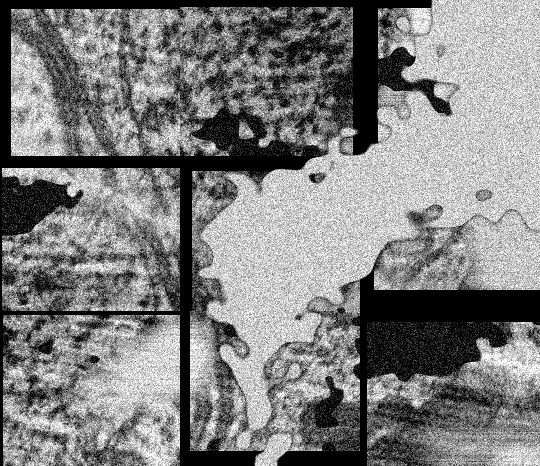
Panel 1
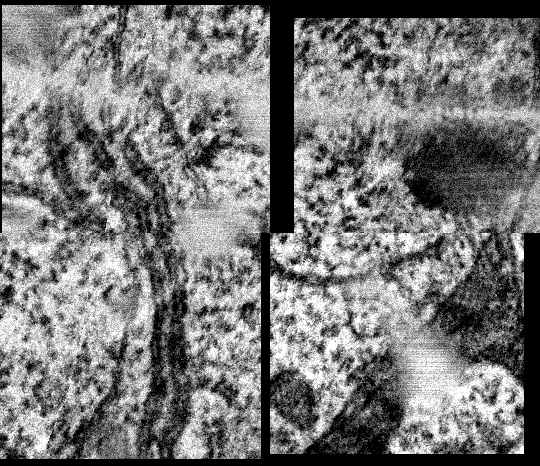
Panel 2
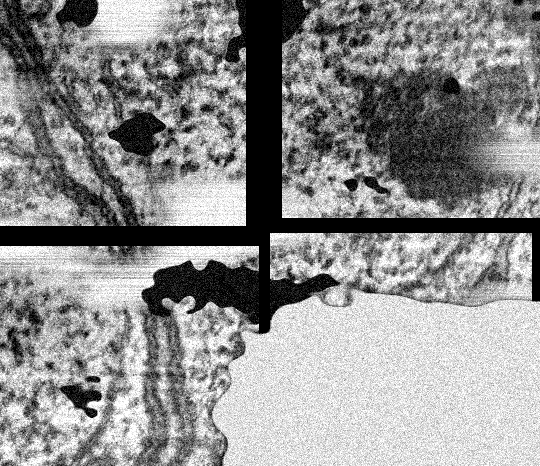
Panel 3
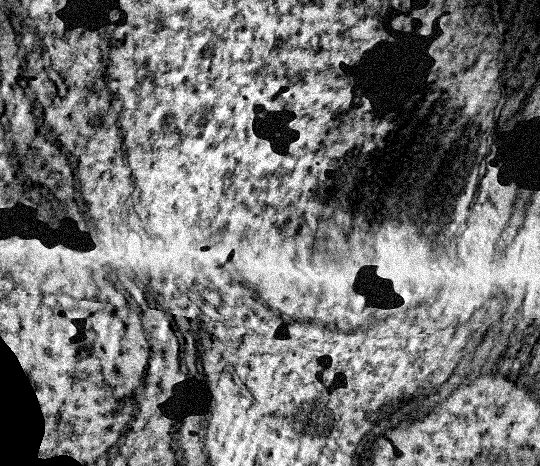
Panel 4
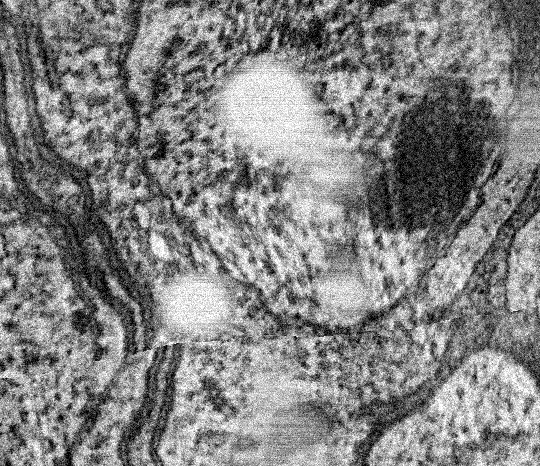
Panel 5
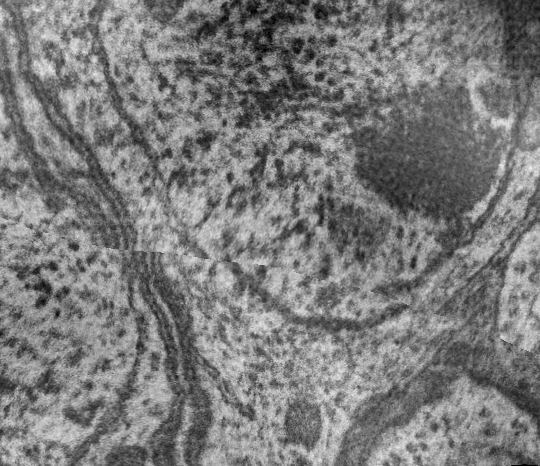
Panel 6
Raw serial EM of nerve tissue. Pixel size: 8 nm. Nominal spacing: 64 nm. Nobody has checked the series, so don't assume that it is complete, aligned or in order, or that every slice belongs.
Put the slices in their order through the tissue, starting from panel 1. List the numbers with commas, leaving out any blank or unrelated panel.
1, 3, 2, 6, 4, 5

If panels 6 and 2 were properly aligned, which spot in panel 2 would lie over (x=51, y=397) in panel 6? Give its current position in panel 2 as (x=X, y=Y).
(x=47, y=420)

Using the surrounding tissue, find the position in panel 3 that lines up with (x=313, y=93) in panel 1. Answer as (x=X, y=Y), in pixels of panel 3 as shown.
(x=332, y=81)

